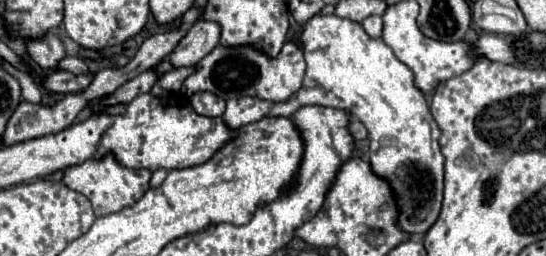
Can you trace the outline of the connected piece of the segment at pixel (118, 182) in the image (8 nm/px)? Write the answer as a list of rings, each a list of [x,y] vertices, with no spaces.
[[[106,154],[100,160],[92,158],[82,164],[64,168],[62,182],[68,188],[84,194],[92,202],[96,216],[106,216],[106,212],[118,212],[118,210],[134,204],[136,200],[140,200],[144,196],[144,192],[150,188],[150,176],[152,176],[150,170],[130,170],[130,168],[118,164],[114,154]]]

